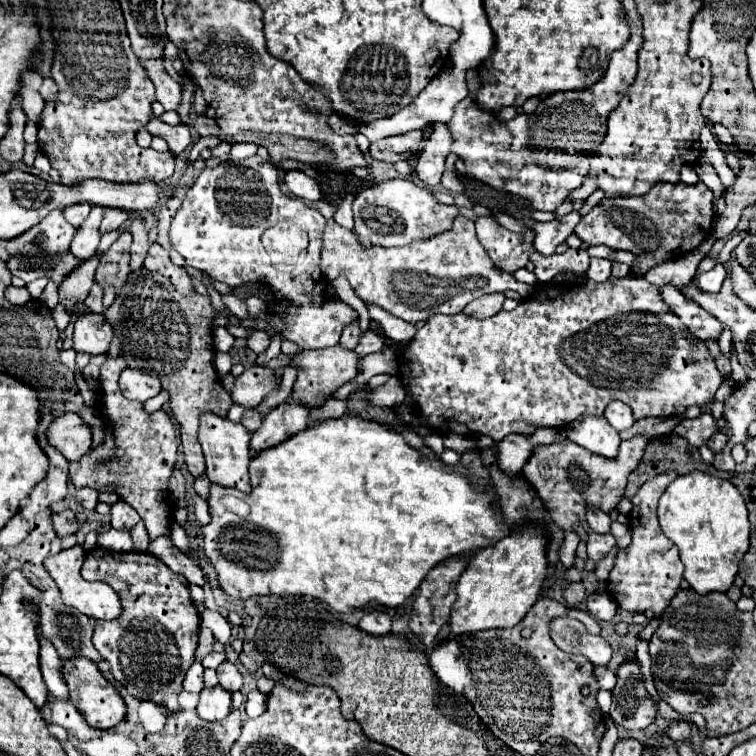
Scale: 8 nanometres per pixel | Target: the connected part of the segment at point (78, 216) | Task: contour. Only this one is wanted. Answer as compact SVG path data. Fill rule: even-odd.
M85 202L85 204L73 204L73 206L67 206L65 208L65 220L71 224L71 226L81 226L81 222L89 216L89 210L91 206Z

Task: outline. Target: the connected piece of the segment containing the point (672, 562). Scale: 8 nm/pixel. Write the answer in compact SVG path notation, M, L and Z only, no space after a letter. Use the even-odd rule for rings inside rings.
M665 472L645 482L637 494L631 498L633 510L629 514L629 526L633 532L633 540L627 548L617 552L615 566L607 578L607 592L617 600L617 604L629 612L645 612L653 610L659 616L669 598L673 598L679 590L679 582L683 580L683 566L677 554L677 546L665 538L659 520L657 520L657 502L665 488L677 478L677 472Z

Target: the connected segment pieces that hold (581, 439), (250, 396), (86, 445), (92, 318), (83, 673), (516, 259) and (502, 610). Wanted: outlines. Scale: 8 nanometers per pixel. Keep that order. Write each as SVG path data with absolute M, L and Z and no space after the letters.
M581 418L565 430L567 438L573 440L575 444L587 448L593 454L605 456L605 458L615 458L619 452L619 432L605 422L605 418Z
M251 366L235 378L231 400L243 408L255 408L267 394L277 390L279 386L273 386L273 370L263 366Z
M73 412L57 416L47 428L45 436L47 442L57 448L69 462L81 460L81 456L91 450L91 430Z
M83 314L75 322L73 332L73 348L77 352L87 354L107 354L109 344L113 340L113 328L109 324L103 324L103 314Z
M77 656L77 658L65 660L63 678L65 678L67 686L69 686L69 698L71 698L71 702L81 712L81 716L87 720L89 726L99 728L99 730L107 730L107 728L117 726L125 718L127 706L121 700L119 692L103 678L103 674L99 672L99 668L93 662L89 662L87 658Z
M477 218L477 238L483 244L483 248L493 258L493 264L513 274L515 270L523 268L529 262L529 250L531 250L531 238L525 236L519 240L517 234L509 232L507 228L499 226L495 218Z
M533 526L513 530L495 546L473 554L457 582L457 600L449 614L451 634L457 636L489 628L513 628L529 612L533 602L537 602L545 570L545 530Z

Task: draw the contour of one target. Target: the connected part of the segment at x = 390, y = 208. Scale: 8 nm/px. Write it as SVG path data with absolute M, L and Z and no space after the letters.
M387 180L365 188L353 202L353 214L357 234L369 238L375 246L405 246L447 232L459 210L457 206L441 204L427 188L411 180Z

